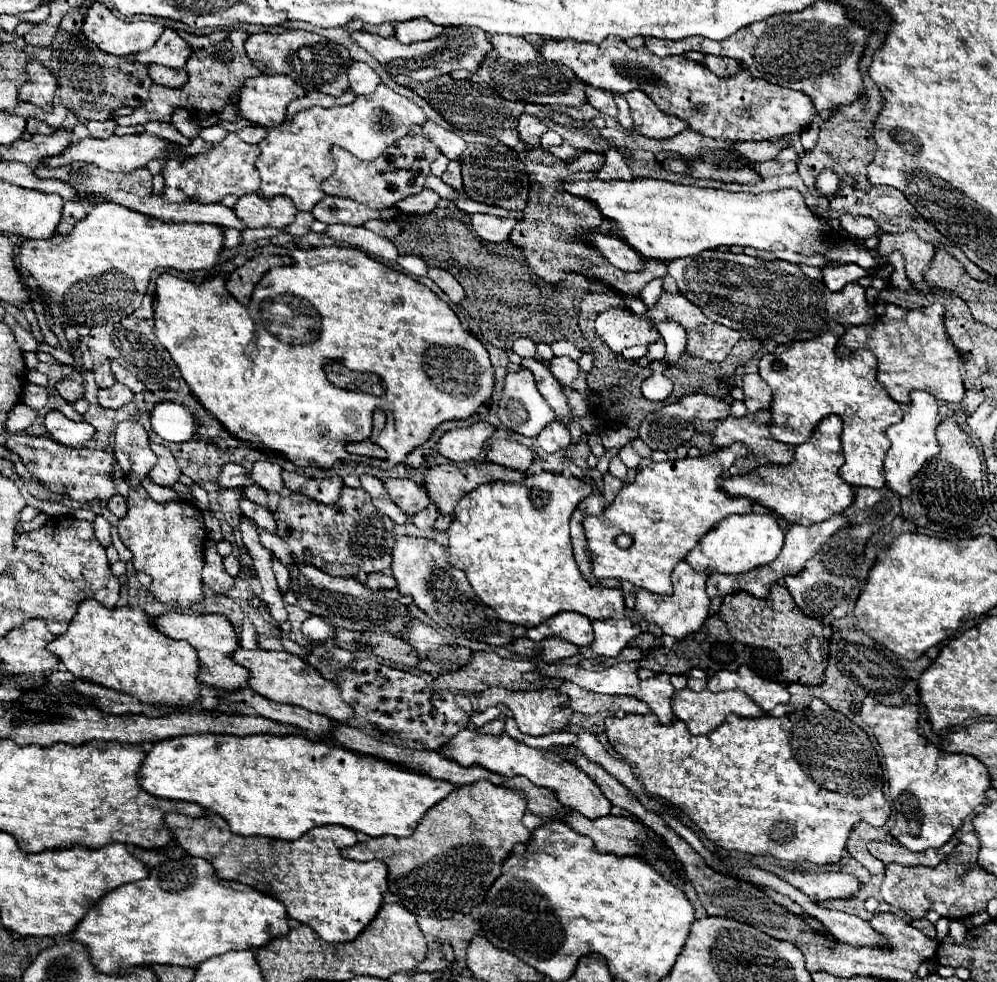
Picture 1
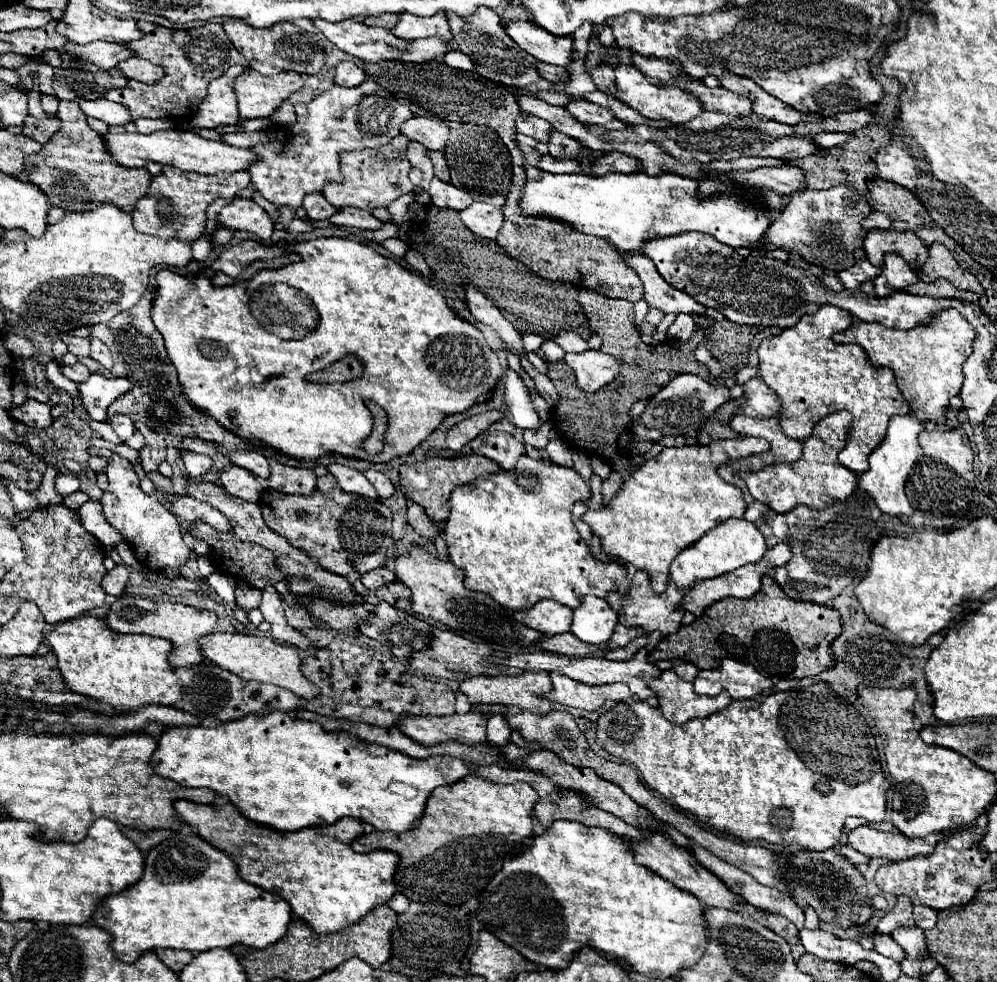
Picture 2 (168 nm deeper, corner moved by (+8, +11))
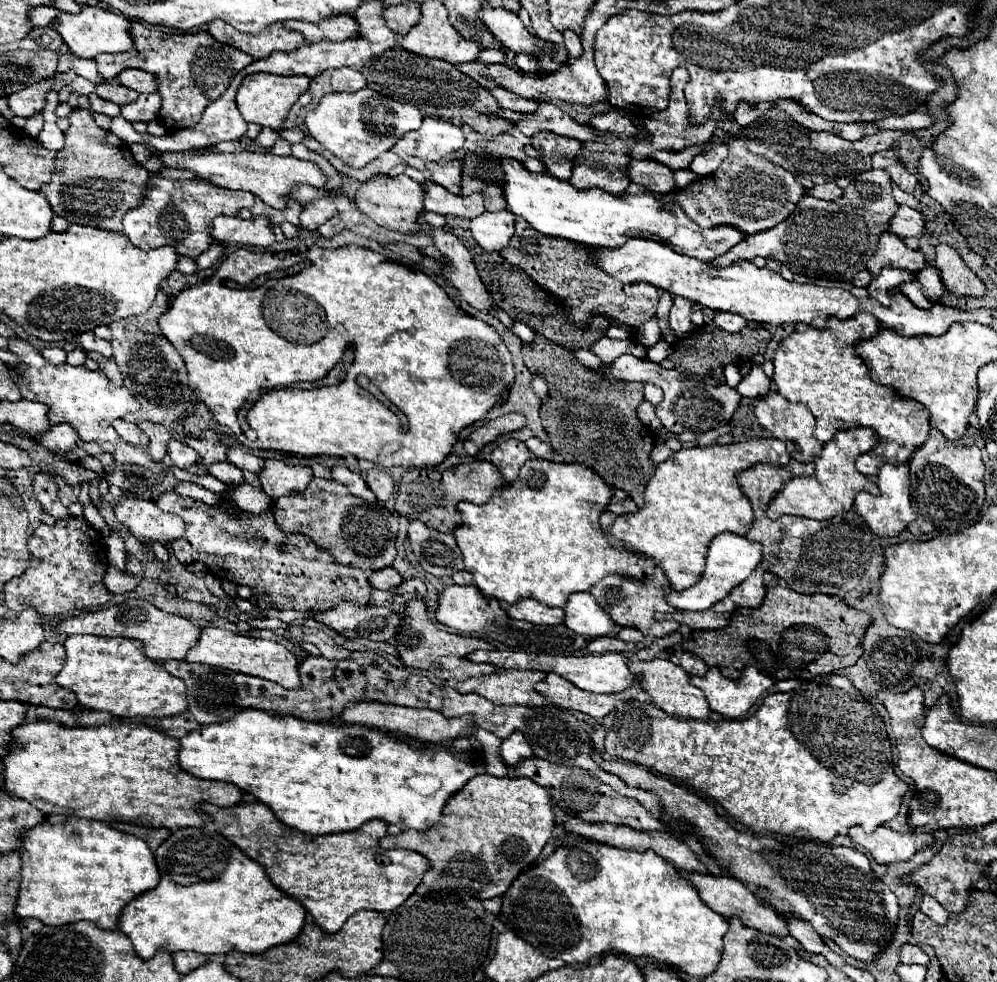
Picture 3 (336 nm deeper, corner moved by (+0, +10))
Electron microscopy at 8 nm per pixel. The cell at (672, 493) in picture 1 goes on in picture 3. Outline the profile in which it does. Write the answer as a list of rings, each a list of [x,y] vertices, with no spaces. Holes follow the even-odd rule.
[[[756,438],[748,442],[738,442],[738,444],[710,444],[710,446],[682,448],[674,452],[666,462],[656,466],[656,472],[650,478],[644,492],[644,508],[640,508],[636,514],[618,516],[612,522],[608,534],[630,544],[638,552],[644,552],[650,558],[656,558],[674,588],[680,588],[680,590],[690,588],[704,574],[704,562],[706,562],[706,552],[708,552],[710,542],[722,532],[734,532],[738,536],[746,536],[752,526],[752,506],[746,494],[742,492],[742,488],[738,486],[736,476],[742,470],[752,468],[754,464],[786,466],[788,462],[790,462],[790,454],[786,446],[776,438]]]

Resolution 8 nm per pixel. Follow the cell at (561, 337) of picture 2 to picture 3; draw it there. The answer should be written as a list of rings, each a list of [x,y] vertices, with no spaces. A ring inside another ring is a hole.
[[[608,336],[600,338],[590,350],[592,350],[602,362],[606,362],[606,364],[614,362],[614,360],[616,360],[618,356],[622,356],[622,354],[632,354],[632,356],[636,356],[636,358],[640,358],[640,360],[646,358],[646,348],[644,348],[640,342],[636,342],[636,340],[612,340],[612,338],[608,338]]]

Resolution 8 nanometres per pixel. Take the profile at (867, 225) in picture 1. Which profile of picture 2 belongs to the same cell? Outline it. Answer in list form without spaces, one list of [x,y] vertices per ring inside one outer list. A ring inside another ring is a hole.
[[[872,211],[864,221],[862,221],[862,227],[868,231],[868,229],[890,229],[890,219],[886,213],[880,213],[880,211]]]

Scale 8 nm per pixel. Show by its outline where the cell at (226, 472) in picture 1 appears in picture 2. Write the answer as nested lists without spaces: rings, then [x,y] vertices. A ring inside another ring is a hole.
[[[182,451],[182,461],[184,461],[184,467],[186,467],[186,473],[192,479],[198,479],[198,477],[202,477],[204,473],[208,473],[212,469],[212,459],[208,455]]]

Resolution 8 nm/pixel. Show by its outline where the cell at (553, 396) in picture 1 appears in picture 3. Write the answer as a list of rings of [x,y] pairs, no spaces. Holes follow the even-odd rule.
[[[436,228],[432,230],[432,238],[436,242],[436,248],[450,260],[450,266],[442,266],[444,276],[458,288],[460,296],[474,308],[488,312],[488,306],[492,306],[492,298],[484,284],[478,278],[476,266],[472,262],[472,256],[468,248],[462,244],[460,238],[456,238],[452,232]]]

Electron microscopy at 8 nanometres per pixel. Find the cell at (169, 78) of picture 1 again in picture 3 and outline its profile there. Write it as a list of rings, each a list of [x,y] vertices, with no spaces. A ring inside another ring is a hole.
[[[126,68],[124,72],[118,74],[118,82],[136,92],[156,92],[156,78],[144,70]]]

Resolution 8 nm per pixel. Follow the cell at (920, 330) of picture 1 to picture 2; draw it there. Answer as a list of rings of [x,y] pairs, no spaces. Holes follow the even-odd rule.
[[[954,307],[940,311],[934,319],[930,319],[930,323],[916,325],[906,331],[888,329],[880,323],[856,321],[848,335],[852,343],[858,343],[868,353],[872,365],[890,367],[894,371],[898,389],[914,417],[934,421],[936,425],[944,421],[944,411],[950,399],[960,393],[964,381],[962,365],[972,353],[972,341],[976,337],[972,325]]]

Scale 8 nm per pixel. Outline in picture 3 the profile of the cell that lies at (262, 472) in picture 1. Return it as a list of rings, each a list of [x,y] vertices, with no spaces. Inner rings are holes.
[[[228,448],[226,456],[228,456],[228,462],[232,462],[234,466],[238,466],[240,470],[248,470],[248,472],[256,472],[258,474],[262,470],[262,466],[264,466],[262,458],[250,454],[244,448]]]

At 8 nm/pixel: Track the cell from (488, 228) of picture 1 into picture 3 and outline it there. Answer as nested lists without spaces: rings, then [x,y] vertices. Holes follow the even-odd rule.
[[[508,210],[484,212],[470,222],[470,232],[482,250],[500,252],[514,236],[514,216]]]

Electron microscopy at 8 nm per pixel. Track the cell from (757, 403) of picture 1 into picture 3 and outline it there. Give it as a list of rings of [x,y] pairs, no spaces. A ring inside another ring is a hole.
[[[768,392],[762,398],[754,400],[754,414],[758,424],[768,430],[774,438],[782,440],[790,452],[790,456],[796,462],[816,462],[822,454],[822,442],[818,442],[814,438],[814,428],[816,428],[816,418],[812,416],[810,408],[804,404],[792,404],[788,402],[784,396],[780,396],[778,392]]]

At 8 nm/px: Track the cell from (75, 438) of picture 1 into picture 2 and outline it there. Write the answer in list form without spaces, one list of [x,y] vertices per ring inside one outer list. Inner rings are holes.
[[[28,399],[22,407],[16,407],[10,411],[12,419],[22,421],[24,425],[28,425],[30,429],[46,429],[52,425],[52,415],[50,415],[52,407],[48,403],[40,403],[34,399]]]

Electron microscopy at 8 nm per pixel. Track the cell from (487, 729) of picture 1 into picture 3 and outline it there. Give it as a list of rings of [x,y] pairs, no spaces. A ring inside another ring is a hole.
[[[514,732],[508,740],[502,742],[500,754],[502,754],[502,758],[504,758],[504,762],[508,766],[518,766],[522,760],[534,756],[534,752],[528,746],[528,742],[526,742],[526,738],[524,738],[522,732]]]

